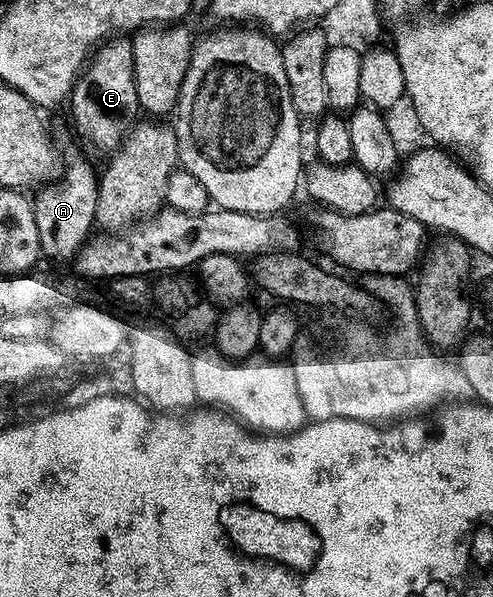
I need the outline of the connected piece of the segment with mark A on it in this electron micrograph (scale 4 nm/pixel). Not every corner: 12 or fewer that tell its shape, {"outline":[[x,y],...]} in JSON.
{"outline":[[85,161],[38,189],[44,257],[70,261],[92,235],[99,176]]}

